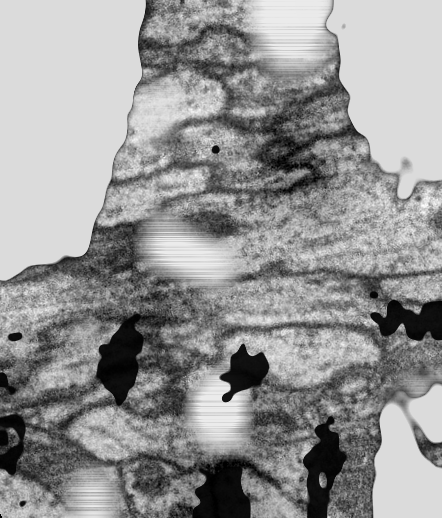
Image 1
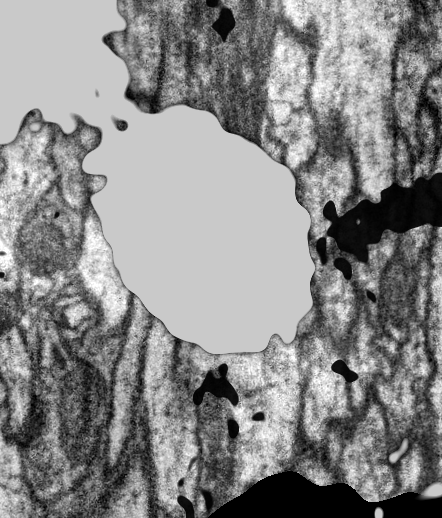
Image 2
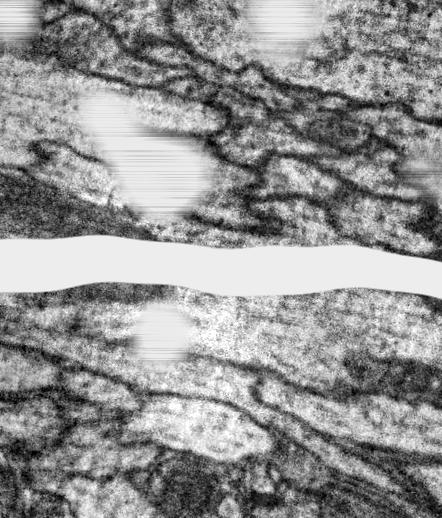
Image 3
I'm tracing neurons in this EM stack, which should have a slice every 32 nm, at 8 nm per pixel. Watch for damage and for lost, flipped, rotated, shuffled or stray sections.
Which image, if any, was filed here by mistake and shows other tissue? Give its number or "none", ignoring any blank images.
none

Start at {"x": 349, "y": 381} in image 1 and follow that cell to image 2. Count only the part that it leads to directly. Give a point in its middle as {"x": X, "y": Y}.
{"x": 72, "y": 316}

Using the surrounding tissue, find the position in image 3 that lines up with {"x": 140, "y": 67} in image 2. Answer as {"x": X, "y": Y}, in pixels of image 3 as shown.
{"x": 38, "y": 372}

